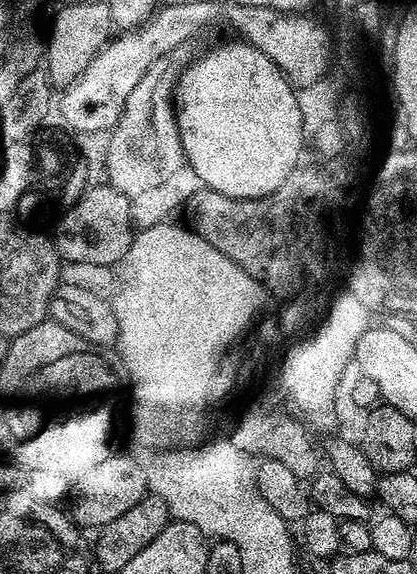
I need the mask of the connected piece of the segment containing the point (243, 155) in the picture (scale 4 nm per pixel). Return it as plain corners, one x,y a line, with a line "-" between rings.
248,43
221,49
195,62
182,72
177,86
177,120
187,163
191,164
206,188
226,197
264,197
300,164
299,152
305,148
297,89
268,55

